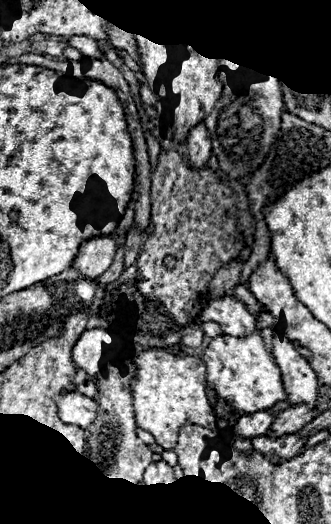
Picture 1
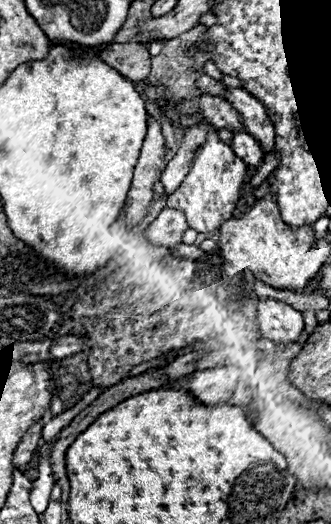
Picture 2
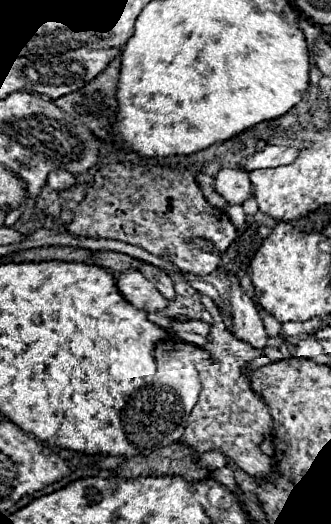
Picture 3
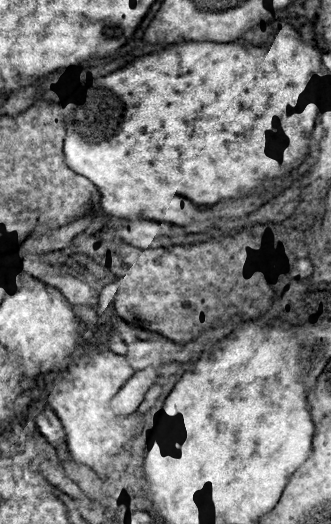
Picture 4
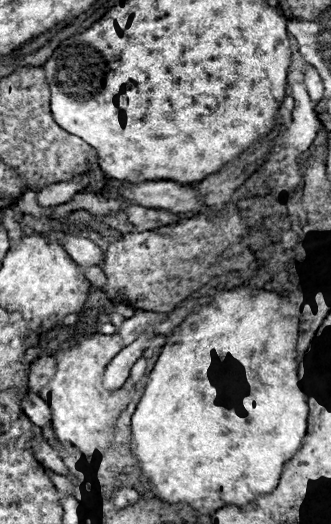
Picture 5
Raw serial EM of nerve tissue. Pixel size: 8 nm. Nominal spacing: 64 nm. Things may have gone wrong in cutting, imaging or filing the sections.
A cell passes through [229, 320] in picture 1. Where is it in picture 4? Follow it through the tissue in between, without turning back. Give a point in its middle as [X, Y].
[143, 355]

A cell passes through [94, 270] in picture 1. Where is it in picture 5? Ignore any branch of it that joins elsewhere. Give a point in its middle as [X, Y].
[166, 195]

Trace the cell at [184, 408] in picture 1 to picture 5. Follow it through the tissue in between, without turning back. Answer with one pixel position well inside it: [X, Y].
[38, 277]

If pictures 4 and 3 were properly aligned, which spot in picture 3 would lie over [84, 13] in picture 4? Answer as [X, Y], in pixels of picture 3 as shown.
[110, 520]

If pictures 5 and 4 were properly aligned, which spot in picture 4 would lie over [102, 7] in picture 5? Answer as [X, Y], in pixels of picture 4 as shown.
[126, 56]

